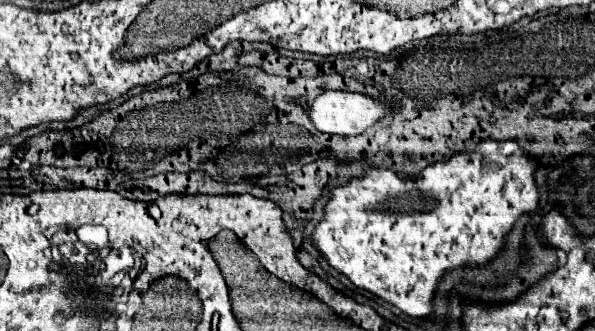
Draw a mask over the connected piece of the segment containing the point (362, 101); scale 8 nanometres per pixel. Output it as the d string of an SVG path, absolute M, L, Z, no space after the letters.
M324 91L320 97L310 107L310 121L320 133L330 133L330 135L360 135L376 119L384 117L384 111L388 111L386 101L376 101L370 99L368 95L360 93L346 93L346 91Z

